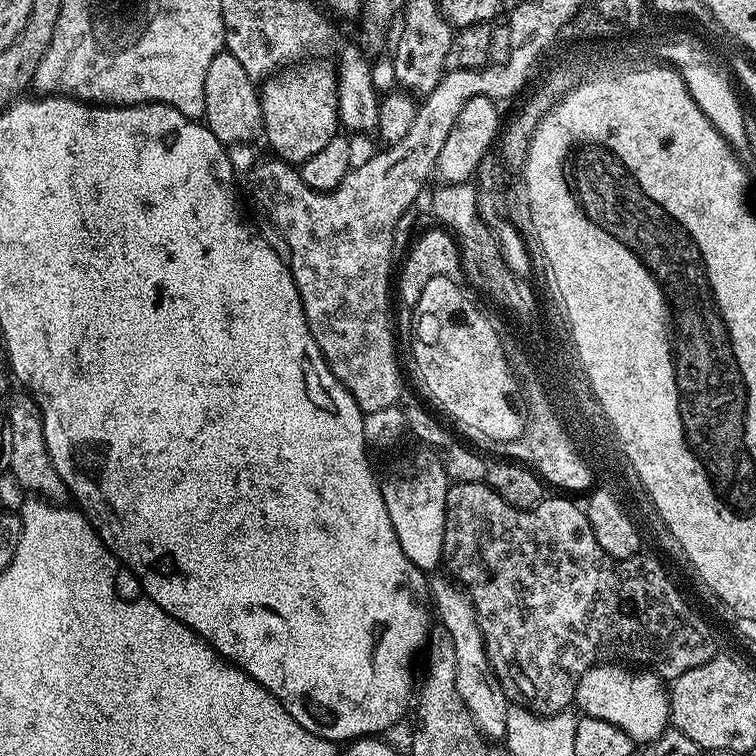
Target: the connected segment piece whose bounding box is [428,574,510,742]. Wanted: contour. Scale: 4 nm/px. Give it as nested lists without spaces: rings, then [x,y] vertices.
[[[435,576],[429,579],[428,590],[431,603],[434,605],[435,619],[442,626],[446,626],[446,630],[450,630],[450,638],[454,641],[454,686],[458,688],[458,698],[462,698],[469,716],[472,717],[472,723],[489,741],[503,741],[506,734],[506,712],[510,701],[504,693],[504,687],[500,685],[500,680],[492,673],[484,645],[484,635],[478,626],[474,606],[468,593],[451,576]]]

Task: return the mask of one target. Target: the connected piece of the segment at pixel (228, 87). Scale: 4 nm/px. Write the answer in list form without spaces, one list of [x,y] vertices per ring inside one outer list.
[[[226,50],[217,54],[214,62],[210,62],[210,70],[206,70],[206,94],[204,95],[202,120],[214,134],[214,138],[218,138],[225,146],[255,141],[255,136],[259,137],[263,133],[264,119],[257,85],[250,78],[250,74],[246,74],[246,70],[242,70],[238,58],[234,58],[234,54],[230,54]]]

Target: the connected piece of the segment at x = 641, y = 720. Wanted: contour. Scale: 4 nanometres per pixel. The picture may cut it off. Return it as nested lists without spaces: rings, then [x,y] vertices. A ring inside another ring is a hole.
[[[600,662],[579,676],[574,704],[583,715],[610,722],[630,734],[635,743],[645,744],[656,740],[669,727],[669,695],[663,679],[650,670]]]

